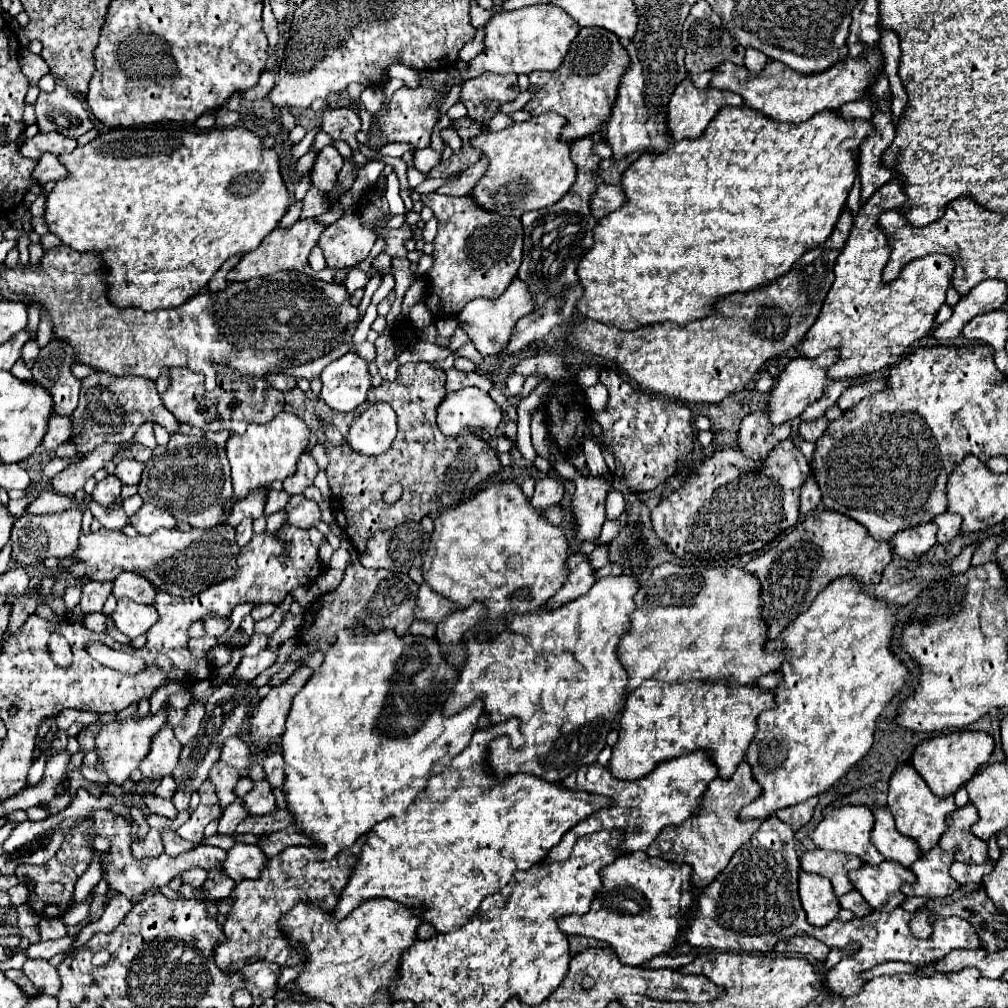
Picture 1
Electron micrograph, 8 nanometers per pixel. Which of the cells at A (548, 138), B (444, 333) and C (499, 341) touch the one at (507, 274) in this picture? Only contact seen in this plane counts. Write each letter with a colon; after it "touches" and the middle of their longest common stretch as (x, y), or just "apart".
A: touches (490, 211)
B: touches (445, 316)
C: touches (485, 297)

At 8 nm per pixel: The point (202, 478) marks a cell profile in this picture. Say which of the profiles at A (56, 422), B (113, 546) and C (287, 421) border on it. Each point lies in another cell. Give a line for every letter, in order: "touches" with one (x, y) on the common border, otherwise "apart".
A: apart
B: touches (205, 528)
C: touches (229, 473)

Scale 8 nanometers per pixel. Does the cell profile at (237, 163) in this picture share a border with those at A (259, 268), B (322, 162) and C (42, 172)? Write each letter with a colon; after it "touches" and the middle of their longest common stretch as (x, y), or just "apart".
A: touches (260, 241)
B: apart
C: touches (63, 176)

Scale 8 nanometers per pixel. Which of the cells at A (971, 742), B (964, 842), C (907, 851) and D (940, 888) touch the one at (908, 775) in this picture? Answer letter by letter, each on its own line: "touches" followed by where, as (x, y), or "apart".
A: touches (927, 784)
B: touches (946, 824)
C: touches (900, 833)
D: touches (930, 849)

